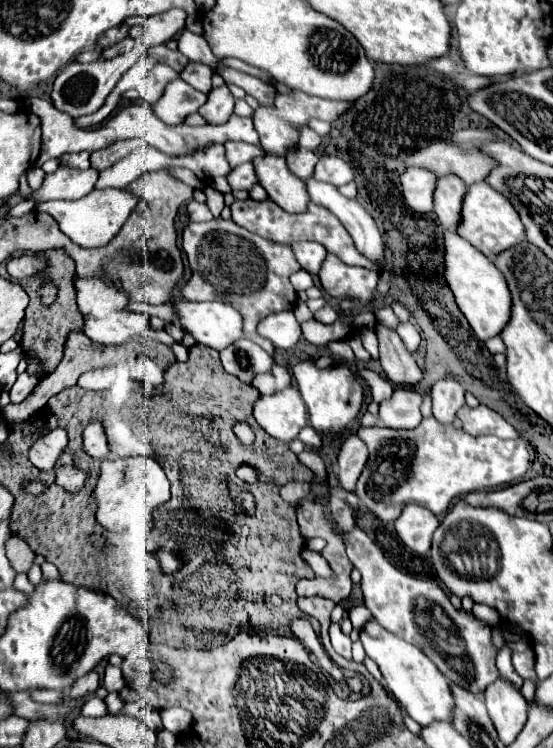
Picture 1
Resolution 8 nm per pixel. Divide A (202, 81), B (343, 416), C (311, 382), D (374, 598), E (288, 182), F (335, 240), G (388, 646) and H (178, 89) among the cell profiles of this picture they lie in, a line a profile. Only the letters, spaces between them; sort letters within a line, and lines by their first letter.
A
B C
D
E
F
G
H

